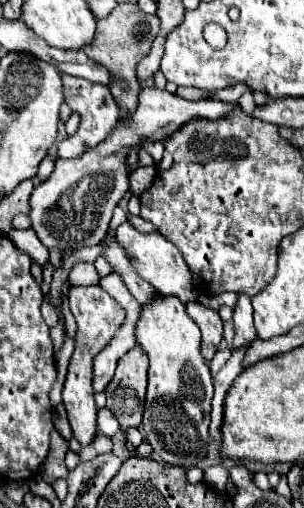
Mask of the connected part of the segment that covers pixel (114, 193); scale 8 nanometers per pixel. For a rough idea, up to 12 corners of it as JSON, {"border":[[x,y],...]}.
{"border":[[144,87],[124,125],[56,159],[28,217],[48,251],[102,241],[128,191],[126,155],[188,119],[228,115]]}

